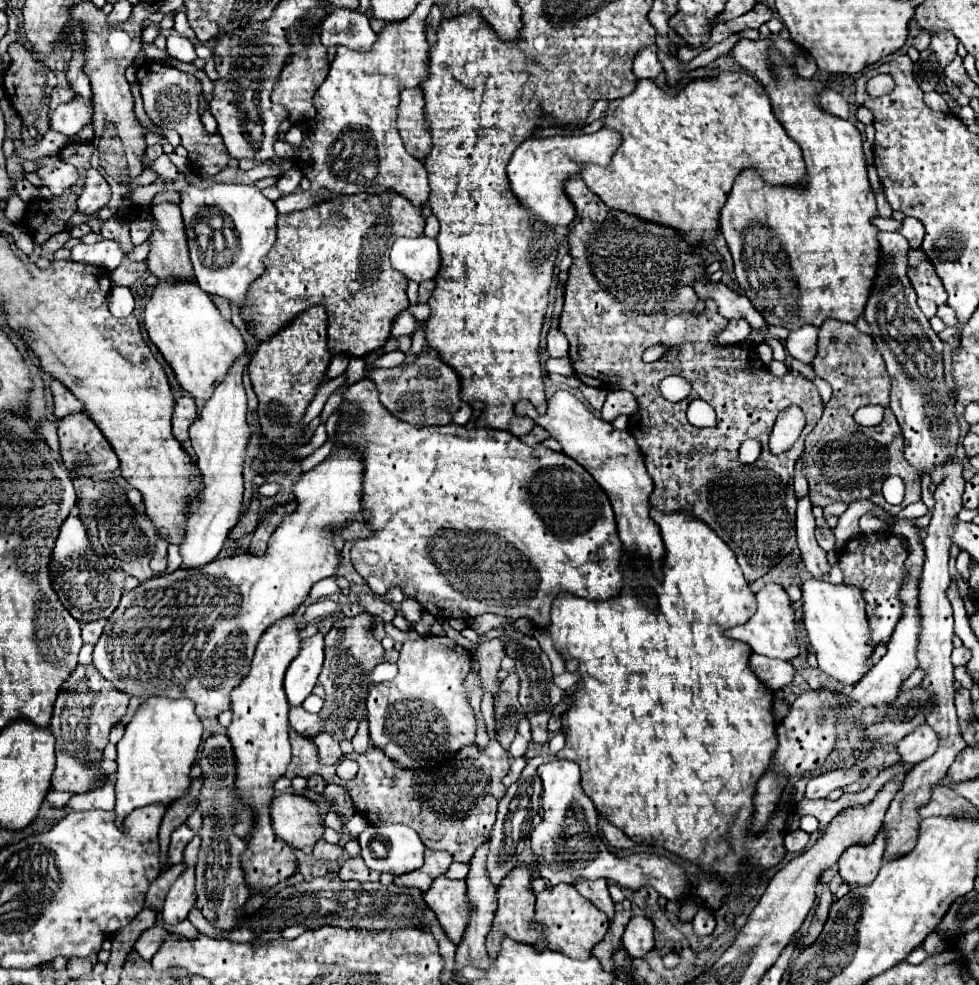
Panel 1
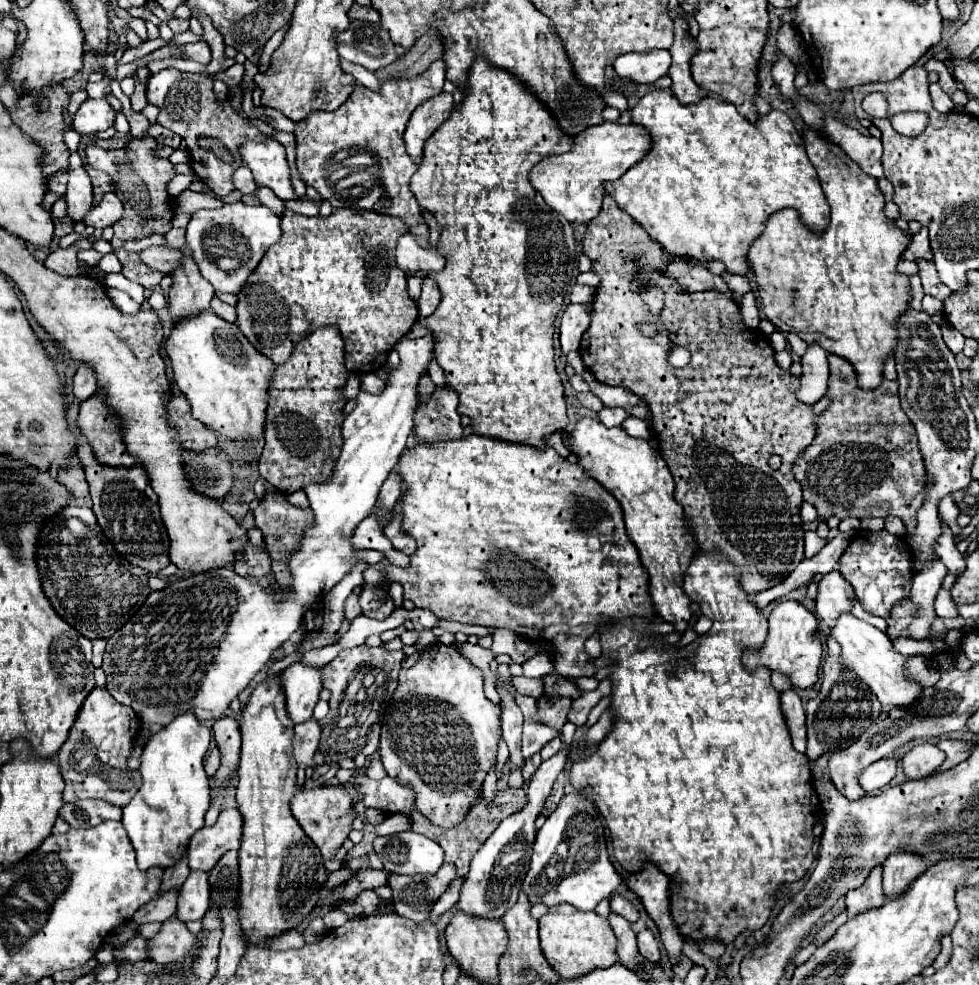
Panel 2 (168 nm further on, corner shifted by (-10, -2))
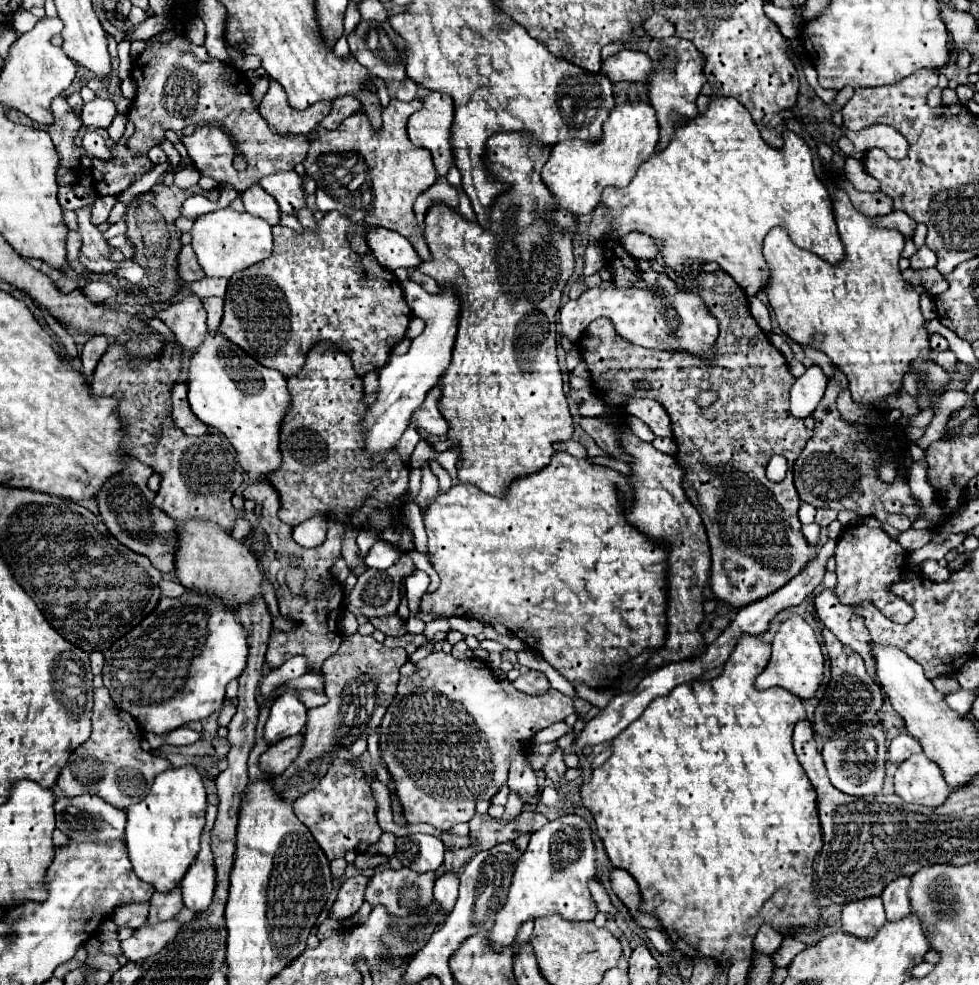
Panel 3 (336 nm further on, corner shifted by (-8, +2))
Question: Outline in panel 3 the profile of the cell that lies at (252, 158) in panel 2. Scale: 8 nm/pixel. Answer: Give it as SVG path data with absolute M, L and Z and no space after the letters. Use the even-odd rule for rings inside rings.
M281 171L265 175L259 185L277 201L283 213L295 215L299 207L305 207L305 193L301 189L301 177L295 171Z

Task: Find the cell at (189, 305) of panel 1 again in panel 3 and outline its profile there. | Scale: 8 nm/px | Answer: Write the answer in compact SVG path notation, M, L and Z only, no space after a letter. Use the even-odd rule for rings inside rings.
M207 333L189 357L189 405L199 421L221 431L235 447L241 467L255 479L279 467L279 423L289 407L285 377L257 363L223 333Z

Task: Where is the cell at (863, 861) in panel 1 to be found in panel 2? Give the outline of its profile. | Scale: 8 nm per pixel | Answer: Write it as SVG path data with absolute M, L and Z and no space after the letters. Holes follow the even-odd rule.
M875 867L863 887L849 891L845 897L847 915L861 915L861 911L869 911L873 907L881 907L885 903L885 895L881 889L881 867Z

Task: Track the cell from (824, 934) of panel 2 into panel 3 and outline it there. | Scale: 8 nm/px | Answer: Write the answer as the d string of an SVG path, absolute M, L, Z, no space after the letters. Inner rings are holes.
M792 937L785 938L779 949L776 951L773 962L776 967L786 968L793 961L794 957L811 945L795 940Z

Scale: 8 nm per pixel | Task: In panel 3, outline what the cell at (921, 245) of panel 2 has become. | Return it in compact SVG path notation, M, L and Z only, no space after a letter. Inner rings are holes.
M923 245L921 249L917 249L917 253L909 261L913 269L925 269L925 267L933 267L937 263L937 257L927 245Z

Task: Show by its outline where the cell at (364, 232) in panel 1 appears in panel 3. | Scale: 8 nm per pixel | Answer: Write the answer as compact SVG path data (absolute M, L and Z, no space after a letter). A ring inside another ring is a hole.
M339 211L325 213L315 229L303 229L301 233L275 225L273 227L273 253L269 259L259 261L229 279L225 295L225 315L219 331L233 339L235 345L243 347L265 367L281 371L285 377L297 375L305 363L307 351L319 341L331 341L353 361L353 369L359 377L369 371L381 369L395 343L399 343L411 319L411 309L405 303L403 289L395 281L395 275L377 263L375 255L369 251L359 255L351 249L347 235L365 235L365 225L353 225L349 217Z

